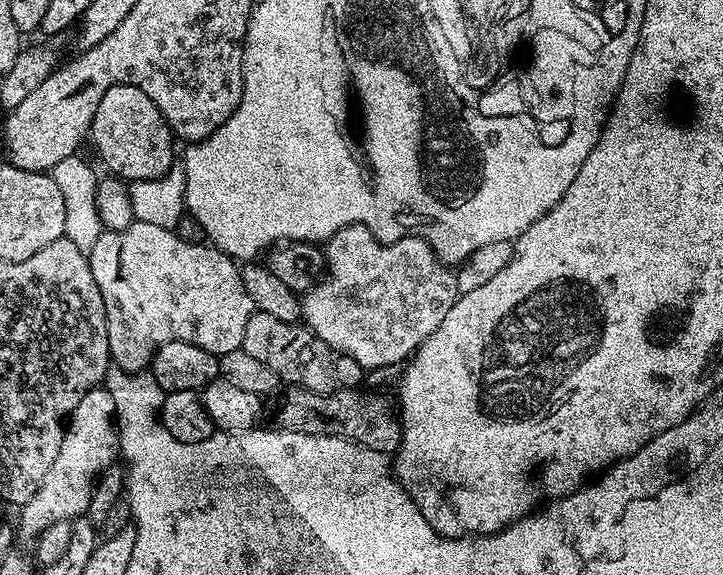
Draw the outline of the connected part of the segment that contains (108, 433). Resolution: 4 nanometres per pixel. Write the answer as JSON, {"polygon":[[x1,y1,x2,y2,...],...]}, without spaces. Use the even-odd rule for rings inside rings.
{"polygon":[[103,386,92,388,82,402,78,402,64,429,58,458,54,458,50,470,46,470,32,496,19,509,19,539,21,536,28,542,35,541,42,530,46,530,46,526,54,526,54,522,63,520,73,521,87,513,92,489,100,473,113,467,115,460,112,459,118,456,120,433,116,430,116,411,114,398,110,398,108,389]]}

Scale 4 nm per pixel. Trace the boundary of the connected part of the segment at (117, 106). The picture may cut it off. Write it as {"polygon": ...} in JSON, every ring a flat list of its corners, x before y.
{"polygon":[[132,84,111,87,95,111,90,140,115,177,126,182,150,181,166,175,176,158,172,152,173,133,161,112,142,90]]}

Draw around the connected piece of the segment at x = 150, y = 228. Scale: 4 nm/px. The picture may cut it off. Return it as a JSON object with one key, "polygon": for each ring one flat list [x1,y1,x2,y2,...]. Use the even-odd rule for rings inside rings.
{"polygon":[[133,219,124,229,101,231,87,253,94,282,98,282,106,306,108,355,111,363,123,372,145,371,151,365,154,353,171,340,202,346,202,350,217,358,244,343,246,322,250,322,254,307,240,277,237,261,211,243,191,244,175,234,171,228]]}

